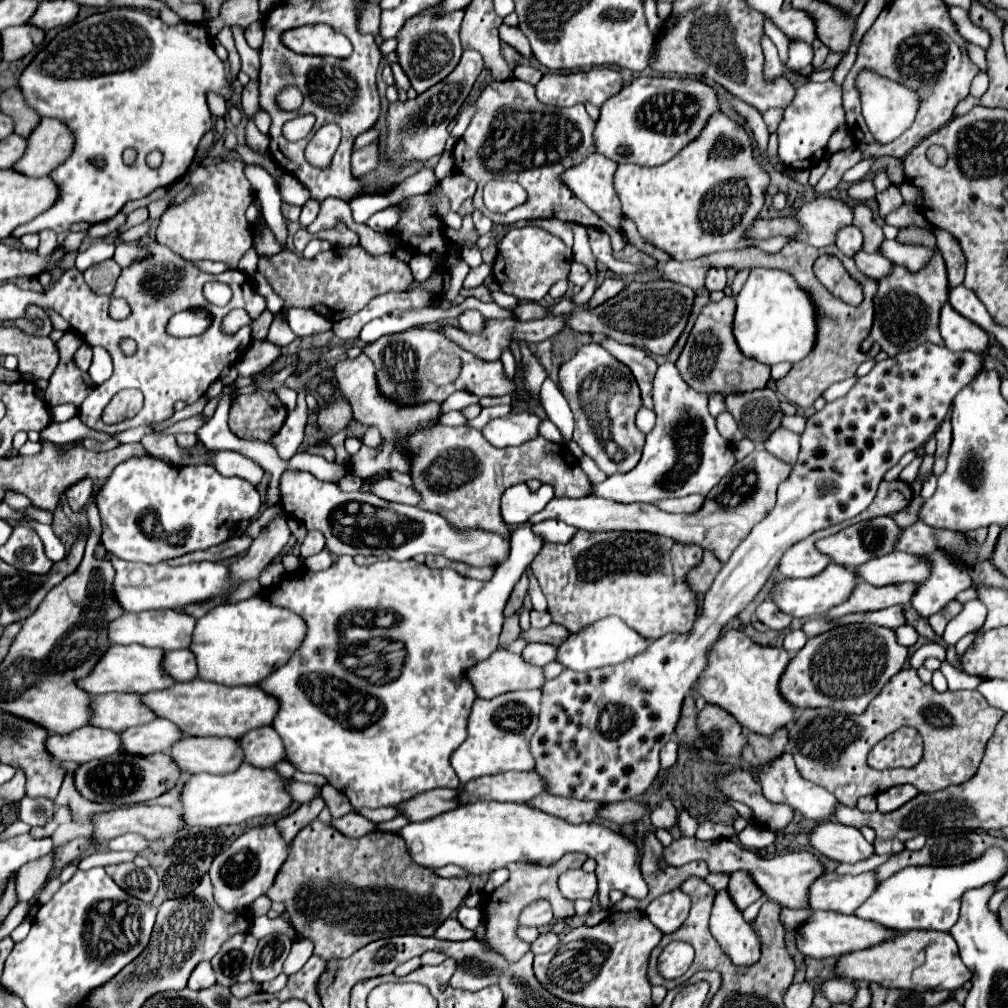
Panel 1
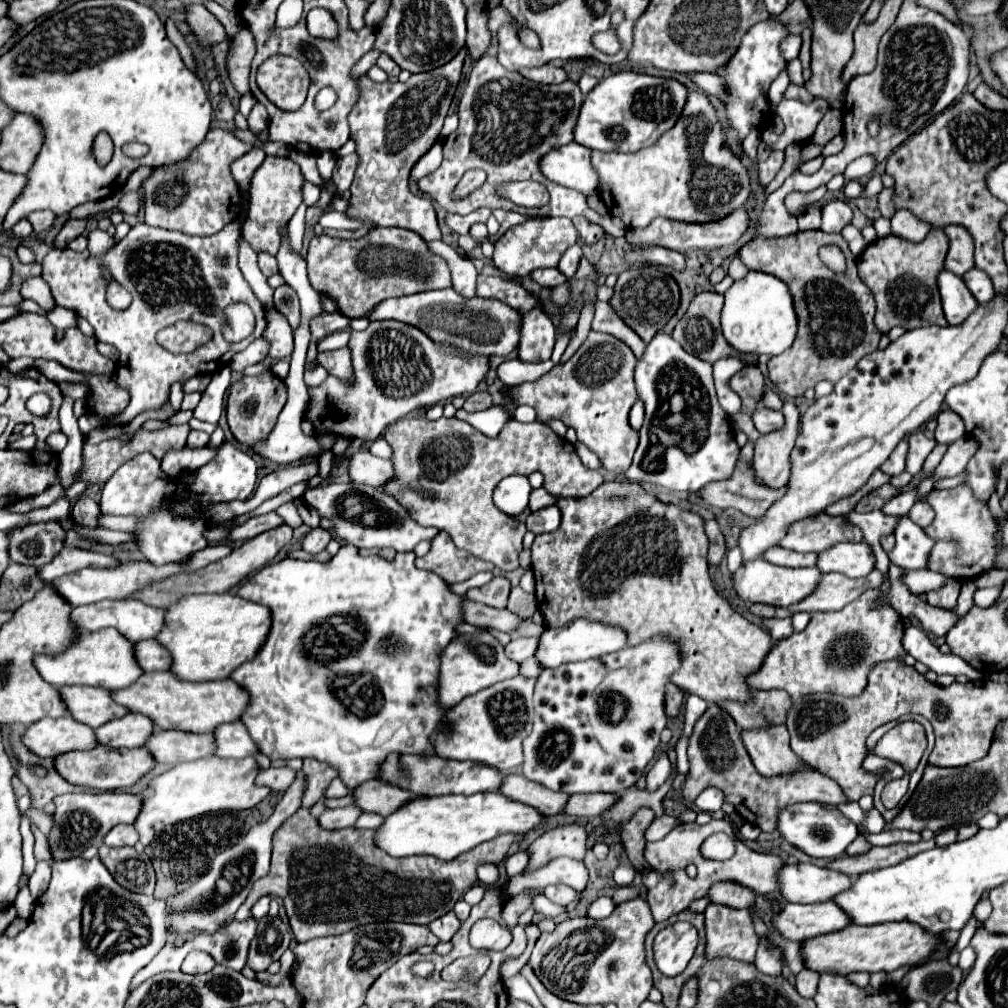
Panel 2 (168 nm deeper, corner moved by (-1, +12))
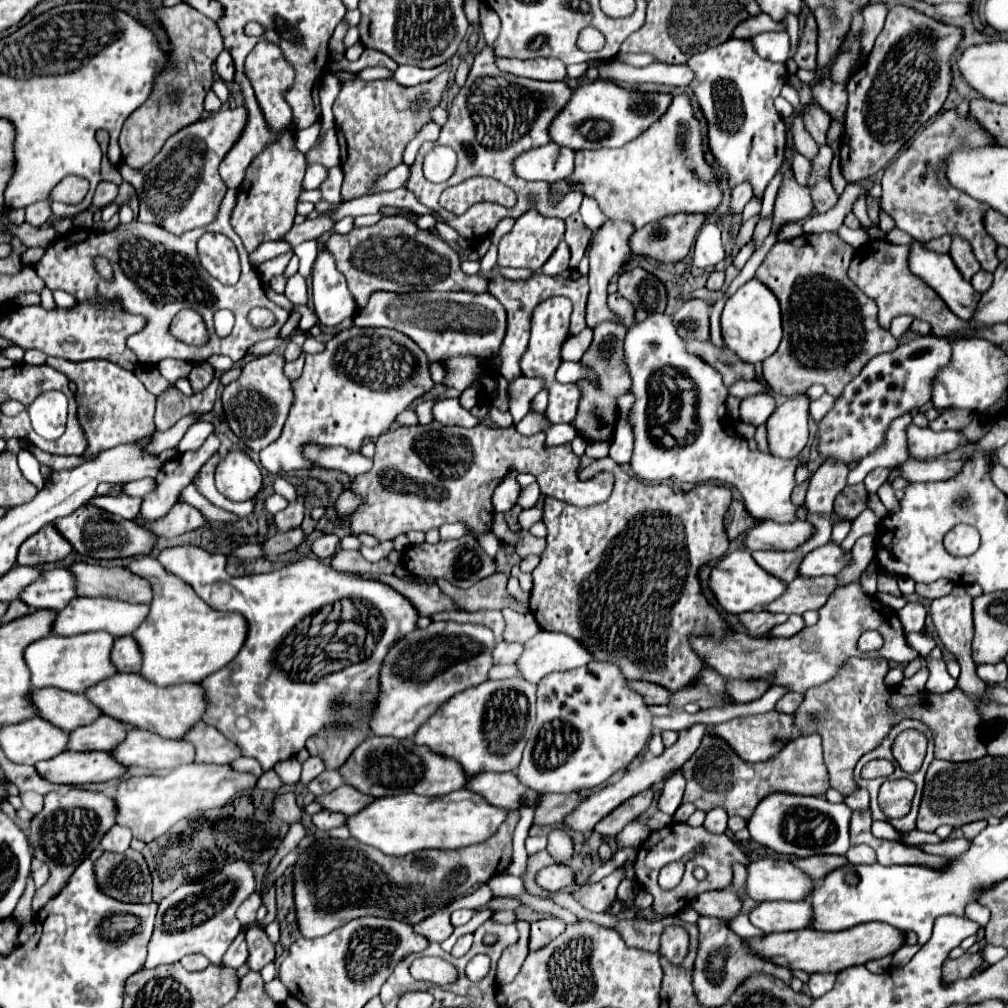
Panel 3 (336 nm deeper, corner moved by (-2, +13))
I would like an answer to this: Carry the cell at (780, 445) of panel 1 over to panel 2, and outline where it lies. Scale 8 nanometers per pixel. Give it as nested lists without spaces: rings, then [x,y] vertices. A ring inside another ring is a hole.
[[[758,408],[752,414],[752,420],[754,420],[754,426],[758,428],[760,434],[768,434],[768,432],[784,426],[782,412],[776,412],[776,410],[770,410],[770,408]]]

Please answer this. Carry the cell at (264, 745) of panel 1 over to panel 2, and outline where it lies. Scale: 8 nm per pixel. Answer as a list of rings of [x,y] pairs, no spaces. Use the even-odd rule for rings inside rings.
[[[240,720],[220,724],[220,728],[214,730],[214,740],[216,740],[214,754],[220,758],[246,758],[258,752]]]

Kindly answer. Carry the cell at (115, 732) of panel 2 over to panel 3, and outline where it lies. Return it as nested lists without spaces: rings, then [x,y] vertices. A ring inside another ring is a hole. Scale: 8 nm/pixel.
[[[101,715],[97,721],[85,727],[77,727],[69,735],[69,751],[113,751],[133,727],[125,721]]]

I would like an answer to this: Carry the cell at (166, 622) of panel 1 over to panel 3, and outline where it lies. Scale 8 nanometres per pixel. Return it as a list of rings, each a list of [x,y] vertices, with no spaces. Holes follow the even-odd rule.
[[[77,597],[69,607],[59,611],[57,621],[53,625],[55,635],[79,635],[87,631],[107,631],[113,637],[125,637],[133,635],[133,631],[145,621],[149,613],[149,605],[133,605],[117,599],[105,599],[105,597]]]

